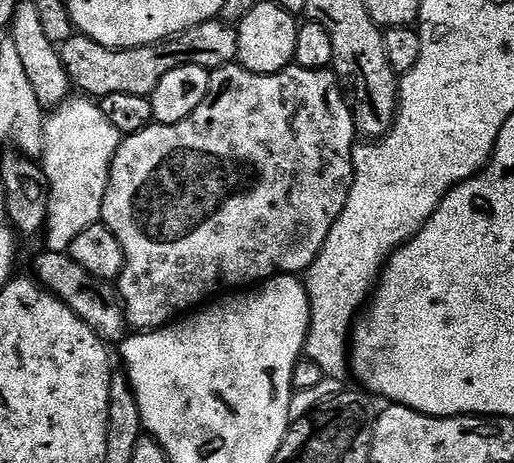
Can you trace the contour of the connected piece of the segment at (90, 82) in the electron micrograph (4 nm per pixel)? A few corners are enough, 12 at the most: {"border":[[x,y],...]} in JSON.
{"border":[[218,18],[160,44],[60,41],[70,85],[89,98],[152,97],[167,70],[237,59],[237,29]]}

